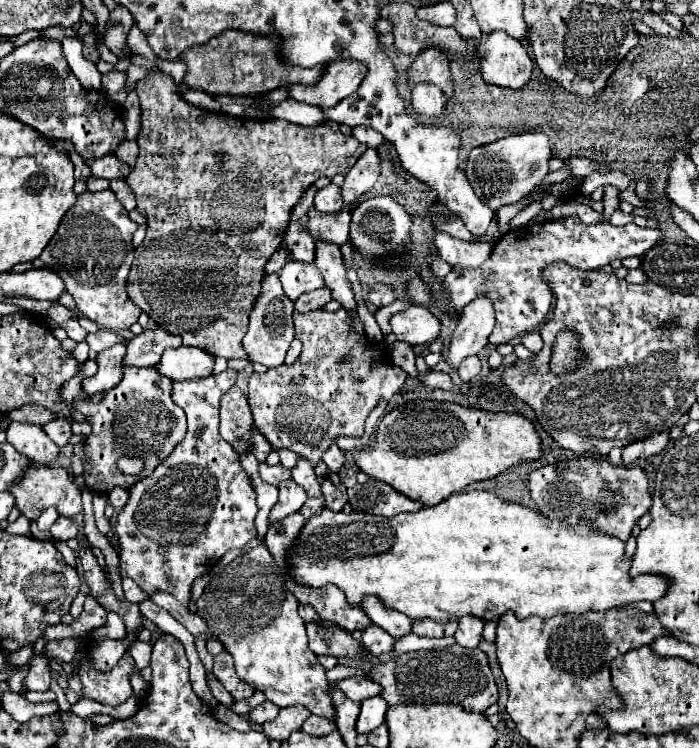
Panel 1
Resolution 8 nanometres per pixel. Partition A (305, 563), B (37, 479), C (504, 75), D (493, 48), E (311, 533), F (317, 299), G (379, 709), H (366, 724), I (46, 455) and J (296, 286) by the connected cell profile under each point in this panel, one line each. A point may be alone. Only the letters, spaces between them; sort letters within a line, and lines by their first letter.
A E
B
C D
F
G H
I
J

